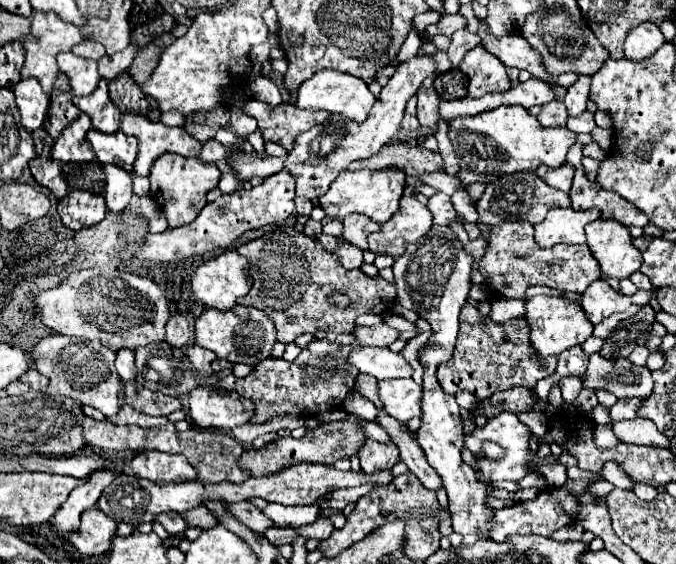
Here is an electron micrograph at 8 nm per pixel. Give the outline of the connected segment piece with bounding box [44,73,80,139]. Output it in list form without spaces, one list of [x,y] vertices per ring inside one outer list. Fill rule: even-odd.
[[[64,73],[58,75],[48,107],[48,115],[44,121],[44,131],[54,139],[62,133],[66,125],[70,125],[80,115],[80,109],[72,103],[72,89],[68,85],[68,77]]]

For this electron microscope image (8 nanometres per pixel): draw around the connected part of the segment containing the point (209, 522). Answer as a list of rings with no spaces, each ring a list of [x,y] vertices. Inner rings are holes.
[[[204,505],[194,507],[192,511],[186,511],[186,513],[182,515],[182,519],[188,523],[188,527],[202,527],[202,529],[206,529],[206,527],[218,525],[216,517],[212,517],[212,515],[208,513],[208,509],[204,509]]]

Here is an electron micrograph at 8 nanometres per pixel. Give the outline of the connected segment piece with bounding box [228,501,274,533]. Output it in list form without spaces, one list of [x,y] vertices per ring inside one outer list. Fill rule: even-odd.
[[[240,501],[240,503],[230,503],[228,511],[232,515],[236,515],[236,519],[240,519],[248,529],[256,531],[256,533],[264,533],[268,527],[272,525],[272,519],[268,519],[256,505],[252,505],[250,501]]]

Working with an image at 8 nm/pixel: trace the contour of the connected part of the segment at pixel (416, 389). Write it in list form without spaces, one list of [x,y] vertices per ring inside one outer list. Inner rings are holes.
[[[384,379],[378,381],[378,397],[388,415],[407,422],[411,418],[419,418],[421,388],[414,379]]]

